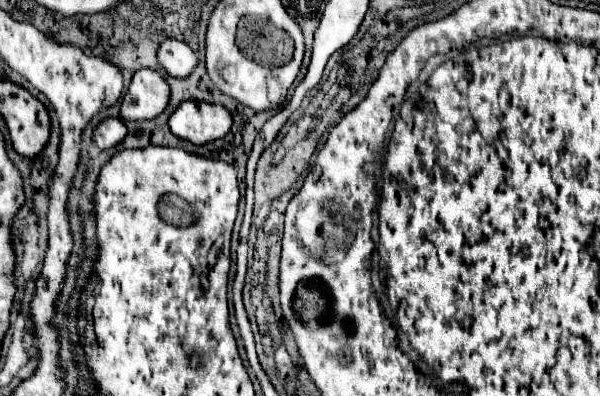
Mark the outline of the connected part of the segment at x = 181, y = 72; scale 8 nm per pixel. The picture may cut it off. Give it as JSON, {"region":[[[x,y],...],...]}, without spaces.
{"region":[[[166,39],[158,49],[158,61],[166,75],[170,77],[188,77],[198,65],[196,53],[178,39]]]}

